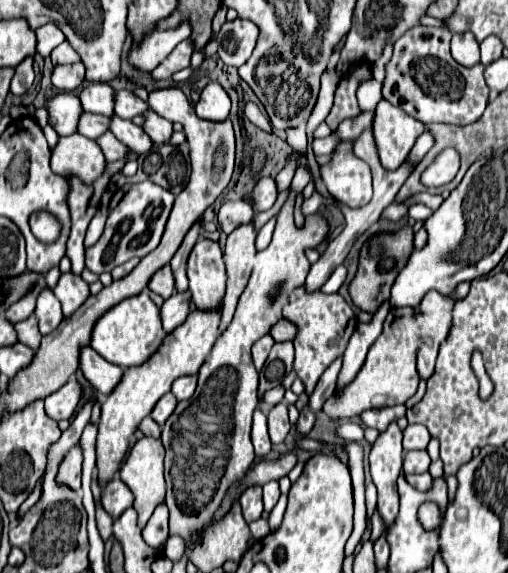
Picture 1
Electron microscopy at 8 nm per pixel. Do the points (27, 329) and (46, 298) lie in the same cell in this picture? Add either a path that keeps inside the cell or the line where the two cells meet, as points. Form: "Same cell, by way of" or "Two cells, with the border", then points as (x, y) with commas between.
Two cells, with the border (34, 313), (37, 318), (40, 334), (43, 335)

